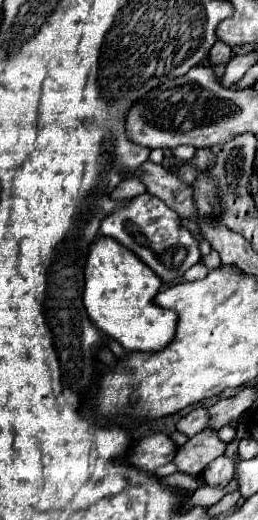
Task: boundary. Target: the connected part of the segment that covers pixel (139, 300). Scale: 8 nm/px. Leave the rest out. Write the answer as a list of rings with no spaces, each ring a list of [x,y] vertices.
[[[99,236],[99,240],[91,244],[85,266],[83,304],[91,322],[115,338],[125,350],[159,352],[171,344],[177,330],[177,316],[173,310],[155,304],[155,294],[161,286],[159,276],[113,238]]]

